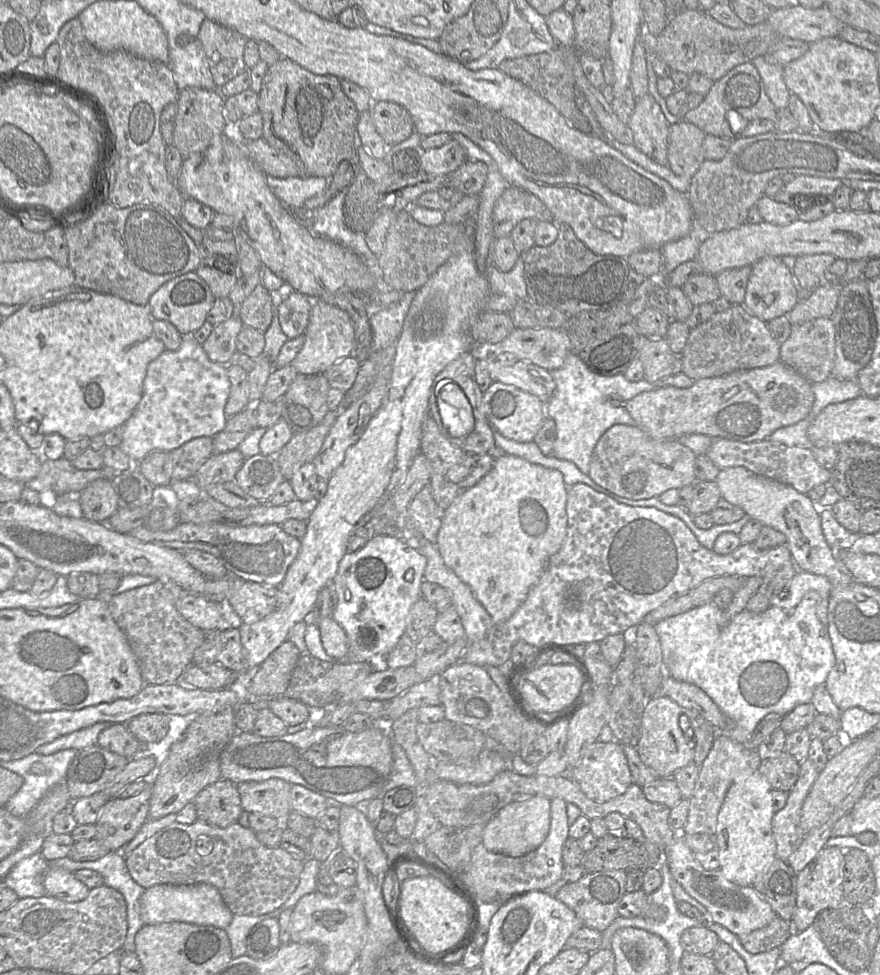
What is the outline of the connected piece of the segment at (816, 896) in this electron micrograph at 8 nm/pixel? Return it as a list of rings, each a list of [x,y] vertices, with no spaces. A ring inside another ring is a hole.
[[[825,846],[816,857],[798,873],[796,909],[791,921],[794,932],[802,932],[813,925],[817,915],[824,909],[837,908],[843,904],[844,853],[835,846]]]

